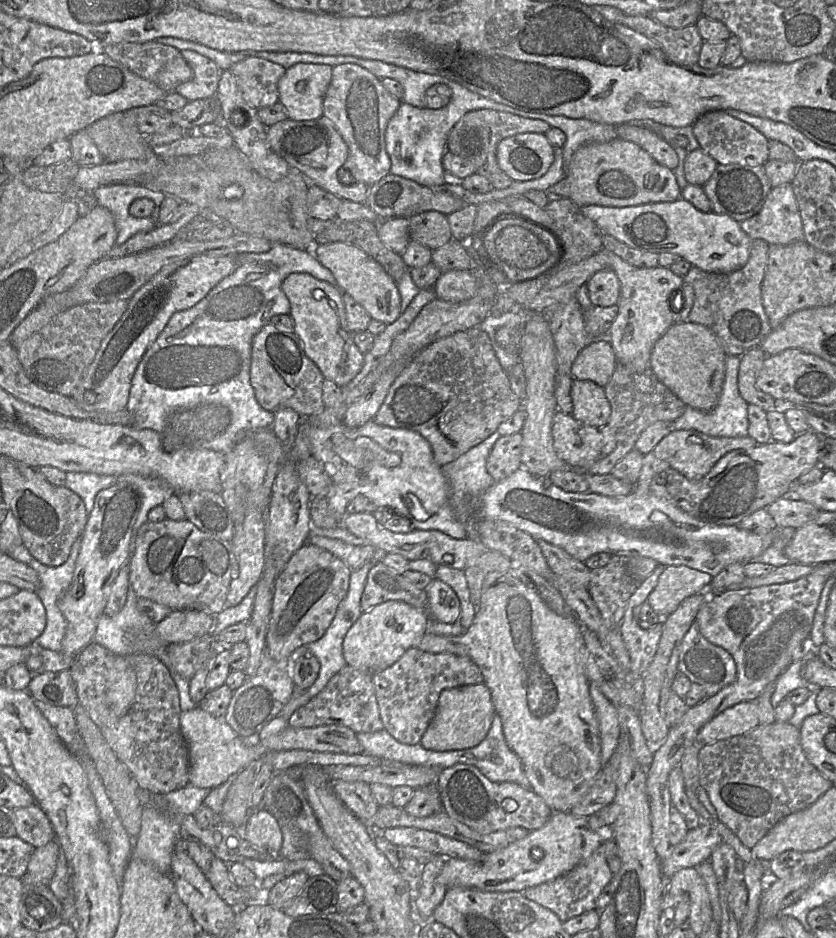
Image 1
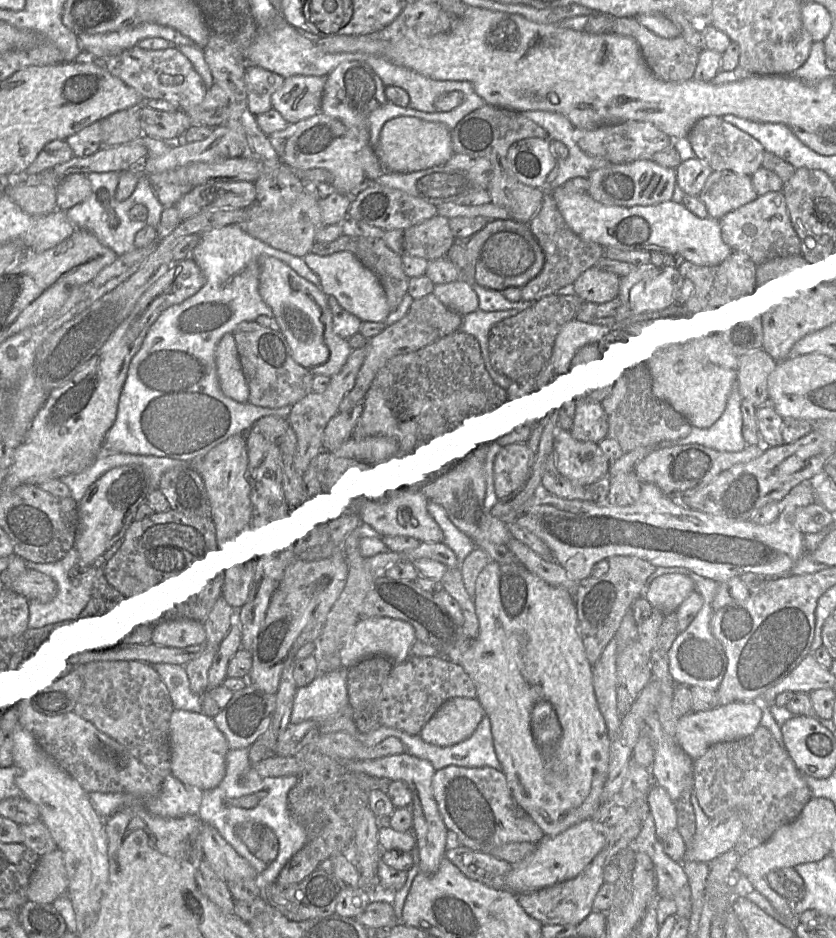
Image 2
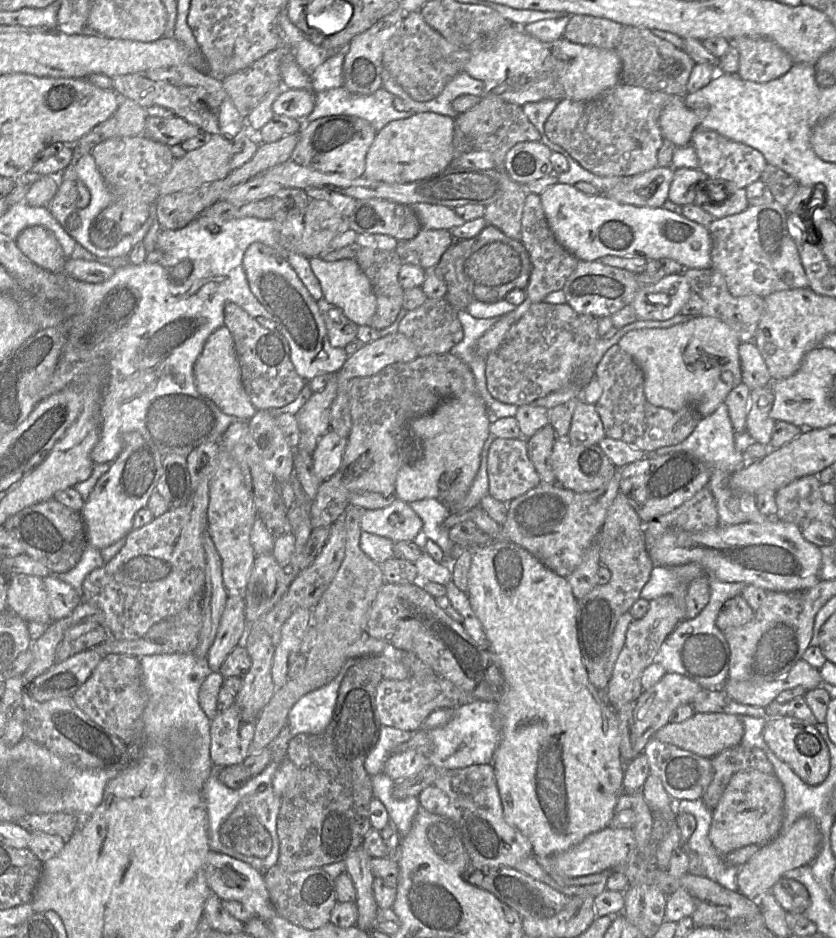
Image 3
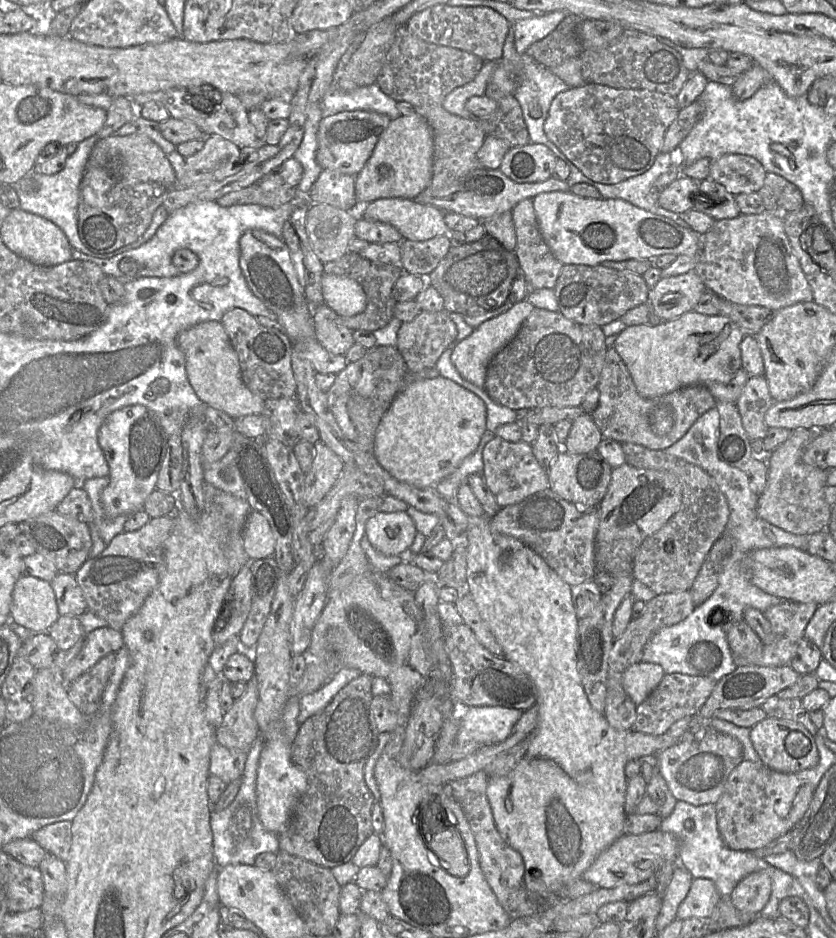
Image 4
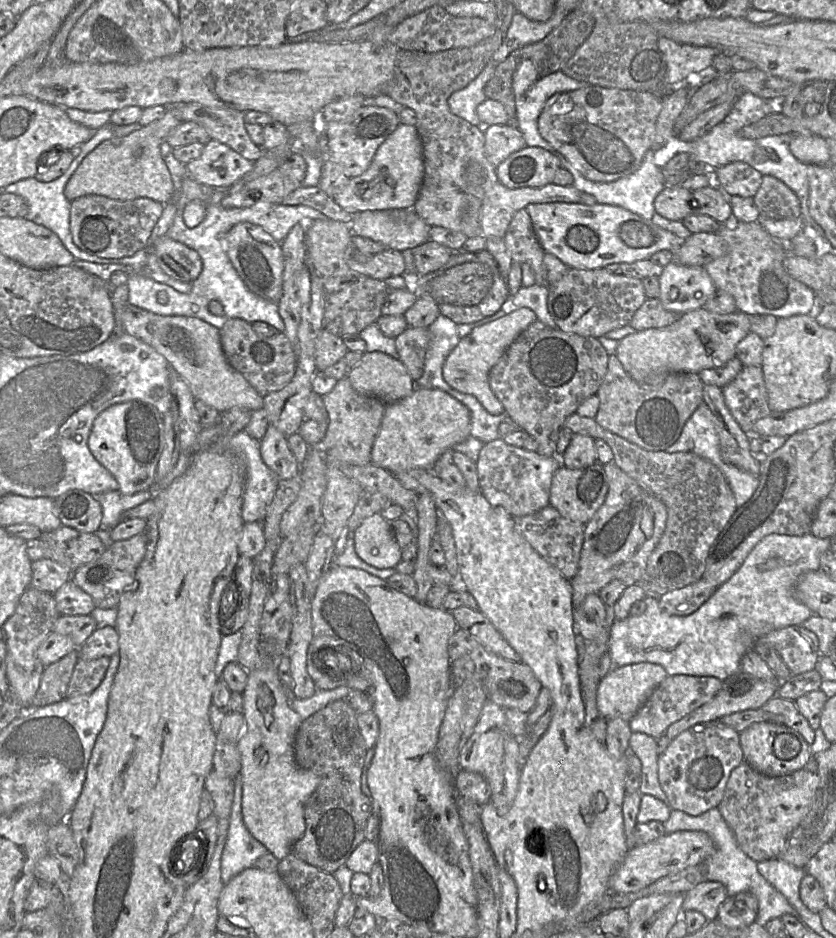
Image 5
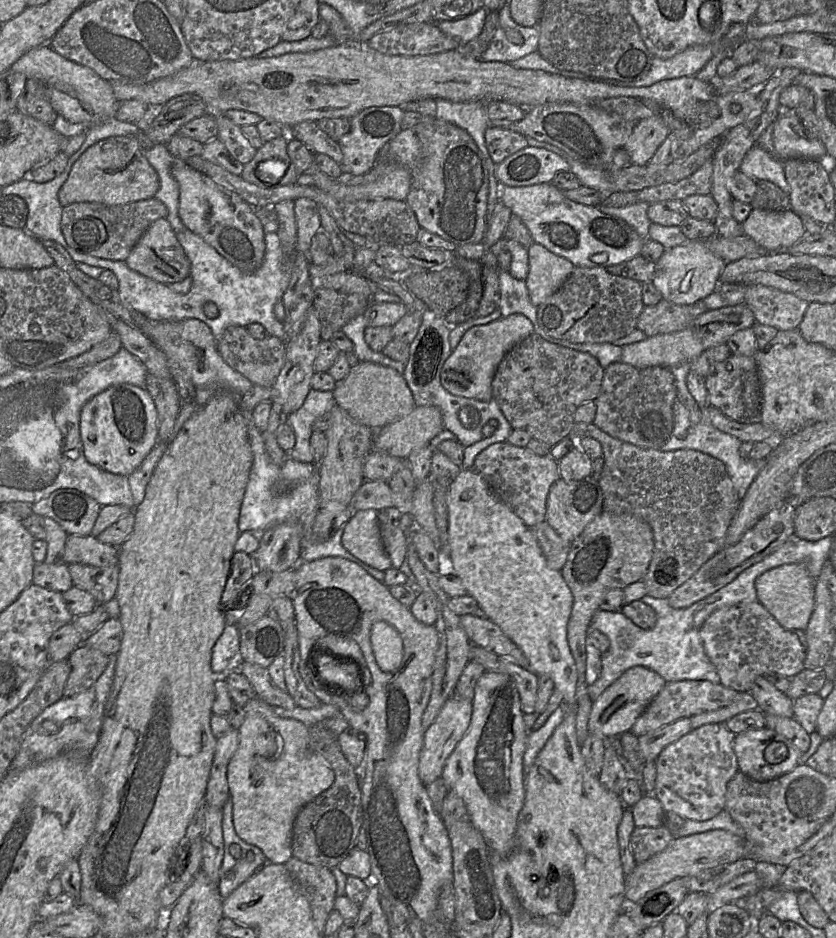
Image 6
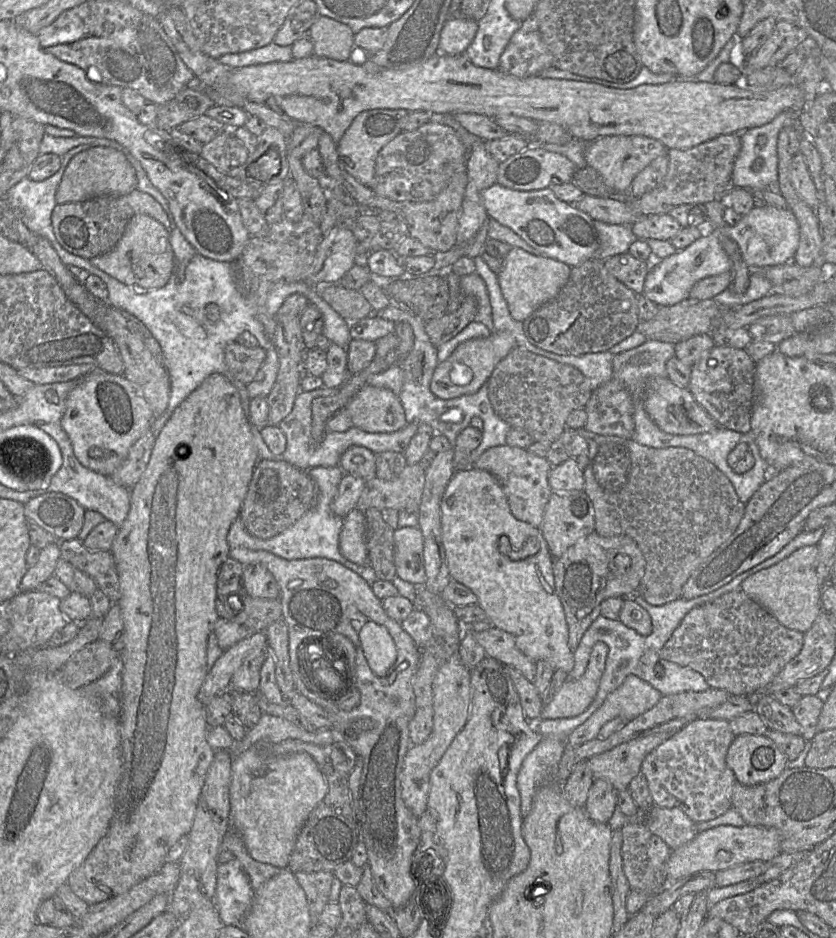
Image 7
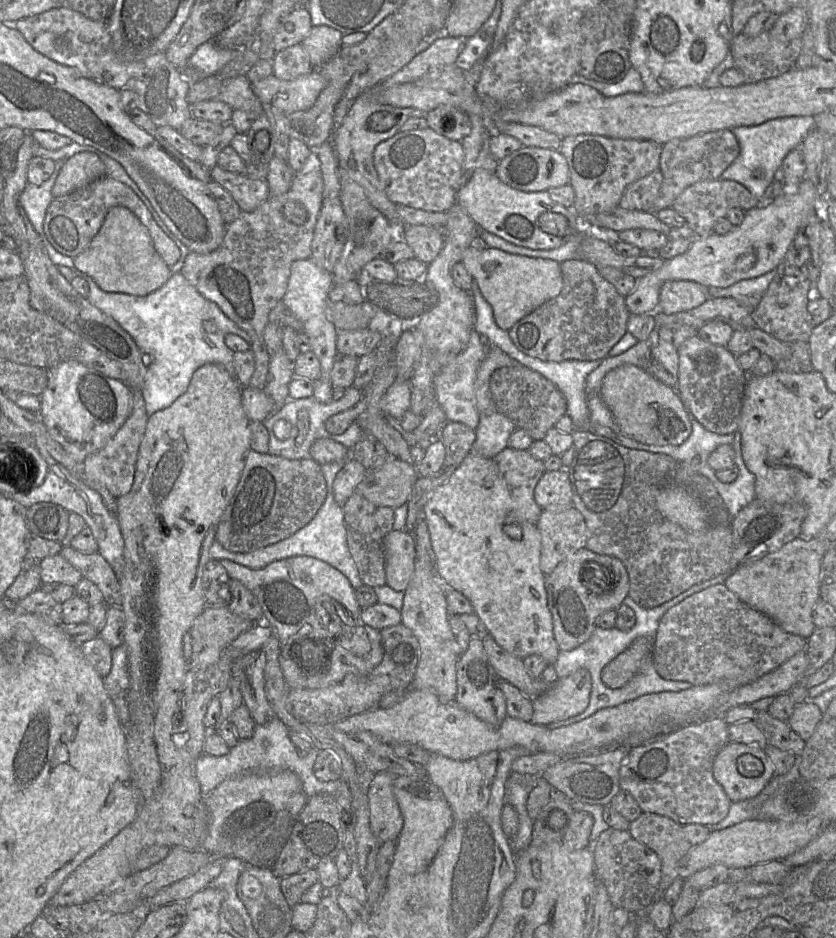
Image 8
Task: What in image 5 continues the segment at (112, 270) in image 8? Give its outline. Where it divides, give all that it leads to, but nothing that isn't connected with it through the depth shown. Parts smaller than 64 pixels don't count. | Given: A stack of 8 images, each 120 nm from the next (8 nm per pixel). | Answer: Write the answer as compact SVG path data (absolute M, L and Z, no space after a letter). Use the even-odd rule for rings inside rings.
M166 235L159 237L151 250L162 271L173 279L192 283L202 271L198 252Z

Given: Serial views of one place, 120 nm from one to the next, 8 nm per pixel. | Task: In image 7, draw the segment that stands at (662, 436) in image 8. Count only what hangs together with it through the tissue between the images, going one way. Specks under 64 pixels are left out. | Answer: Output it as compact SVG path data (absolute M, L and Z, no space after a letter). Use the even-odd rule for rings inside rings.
M655 377L648 380L643 404L651 420L668 434L695 435L710 432L719 427L687 388L677 386L667 377Z

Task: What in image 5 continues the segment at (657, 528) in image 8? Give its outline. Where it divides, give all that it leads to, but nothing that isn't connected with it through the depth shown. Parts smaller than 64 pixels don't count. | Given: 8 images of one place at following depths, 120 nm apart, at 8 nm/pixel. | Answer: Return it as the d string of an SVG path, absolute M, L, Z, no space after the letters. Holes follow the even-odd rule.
M571 414L563 427L573 434L582 434L607 443L613 452L613 462L628 476L633 478L644 490L661 500L667 508L665 530L648 558L645 571L637 581L647 597L659 600L665 593L693 584L700 579L706 569L706 560L714 542L737 510L736 501L729 484L721 470L709 460L692 452L667 453L648 451L598 425L594 418Z

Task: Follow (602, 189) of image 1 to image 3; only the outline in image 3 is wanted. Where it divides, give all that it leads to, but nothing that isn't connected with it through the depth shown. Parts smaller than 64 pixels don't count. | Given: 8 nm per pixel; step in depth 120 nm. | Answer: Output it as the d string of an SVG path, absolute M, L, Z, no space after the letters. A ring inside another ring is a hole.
M657 166L640 174L622 177L610 190L601 194L621 204L651 208L663 207L668 199L674 174L675 169L672 166Z

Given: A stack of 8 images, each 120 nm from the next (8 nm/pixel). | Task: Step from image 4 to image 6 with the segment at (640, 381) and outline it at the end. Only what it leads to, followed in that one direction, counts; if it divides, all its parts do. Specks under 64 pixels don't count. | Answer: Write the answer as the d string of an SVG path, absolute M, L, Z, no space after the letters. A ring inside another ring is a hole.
M745 303L707 310L681 331L647 337L643 341L623 346L620 361L636 368L671 368L682 363L690 363L708 348L725 344L735 332L750 328L754 324L754 313Z

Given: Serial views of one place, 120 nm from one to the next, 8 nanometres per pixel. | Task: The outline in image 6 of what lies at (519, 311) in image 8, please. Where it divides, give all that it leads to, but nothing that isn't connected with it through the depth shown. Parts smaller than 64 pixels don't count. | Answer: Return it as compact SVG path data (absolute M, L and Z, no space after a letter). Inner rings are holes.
M533 243L528 249L529 273L525 279L530 301L533 305L541 305L555 293L572 274L575 266L565 258L557 256L544 246Z

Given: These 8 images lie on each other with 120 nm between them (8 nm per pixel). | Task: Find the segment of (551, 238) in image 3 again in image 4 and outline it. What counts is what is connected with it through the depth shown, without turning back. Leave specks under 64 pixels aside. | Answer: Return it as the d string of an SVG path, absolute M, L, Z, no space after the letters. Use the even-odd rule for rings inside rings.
M524 199L516 204L512 209L512 217L517 239L514 252L520 265L520 273L523 274L525 281L530 283L534 290L553 289L563 264L556 259L541 235L533 207L533 199Z

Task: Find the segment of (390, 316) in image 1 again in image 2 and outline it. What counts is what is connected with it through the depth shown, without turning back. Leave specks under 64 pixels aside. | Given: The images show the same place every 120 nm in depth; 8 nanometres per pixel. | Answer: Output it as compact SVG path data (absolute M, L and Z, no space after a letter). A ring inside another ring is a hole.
M311 251L303 258L319 277L320 288L324 294L334 297L345 310L357 316L362 322L384 322L387 319L391 311L378 277L354 254L349 251L340 251L320 256Z

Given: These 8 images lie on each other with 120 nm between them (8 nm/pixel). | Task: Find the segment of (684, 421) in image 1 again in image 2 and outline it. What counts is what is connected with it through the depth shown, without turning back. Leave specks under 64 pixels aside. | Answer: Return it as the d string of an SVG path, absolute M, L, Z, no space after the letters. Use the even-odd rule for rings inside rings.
M736 379L726 407L714 424L706 428L692 426L686 437L676 441L663 441L653 446L651 450L696 443L718 451L742 451L746 447L746 442L742 436L741 400L742 396Z

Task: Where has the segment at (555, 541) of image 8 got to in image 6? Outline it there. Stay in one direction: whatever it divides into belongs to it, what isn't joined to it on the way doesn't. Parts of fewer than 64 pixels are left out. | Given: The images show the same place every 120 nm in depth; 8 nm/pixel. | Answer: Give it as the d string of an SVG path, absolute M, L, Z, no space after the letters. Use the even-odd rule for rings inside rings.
M592 474L576 481L559 478L552 484L547 496L545 521L562 539L572 542L602 512L602 505L603 493L598 479Z

